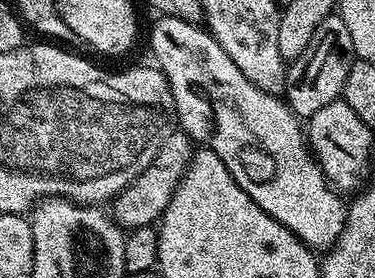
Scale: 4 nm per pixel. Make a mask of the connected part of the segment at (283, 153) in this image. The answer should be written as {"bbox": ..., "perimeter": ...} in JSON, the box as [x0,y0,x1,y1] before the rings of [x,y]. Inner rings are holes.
{"bbox":[148,16,348,252],"perimeter":[[[160,16],[155,20],[157,22],[153,24],[152,31],[148,34],[148,42],[152,45],[153,56],[156,57],[154,59],[155,65],[164,73],[170,84],[170,92],[174,96],[174,104],[176,105],[176,122],[179,129],[187,134],[193,143],[213,150],[218,156],[218,160],[222,160],[222,164],[226,164],[226,168],[230,168],[230,176],[234,176],[234,180],[244,189],[246,196],[250,196],[250,200],[254,200],[254,204],[258,204],[271,218],[278,220],[286,228],[290,228],[290,232],[294,232],[294,236],[298,236],[305,246],[316,252],[327,251],[335,244],[342,232],[344,221],[348,215],[348,206],[340,199],[343,197],[330,185],[327,176],[320,171],[319,164],[313,158],[311,150],[308,149],[308,139],[302,129],[301,119],[292,113],[283,97],[259,90],[253,82],[246,80],[246,76],[242,76],[242,68],[238,68],[238,64],[234,64],[234,60],[230,60],[230,56],[226,56],[226,52],[218,44],[218,40],[214,40],[214,36],[208,33],[203,25],[178,20],[174,16]]]}

